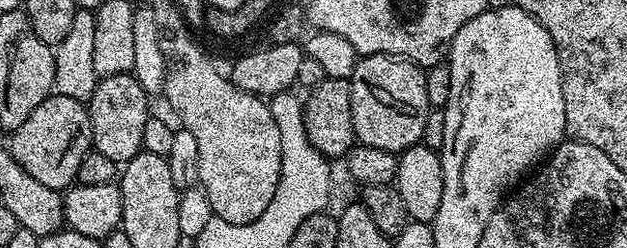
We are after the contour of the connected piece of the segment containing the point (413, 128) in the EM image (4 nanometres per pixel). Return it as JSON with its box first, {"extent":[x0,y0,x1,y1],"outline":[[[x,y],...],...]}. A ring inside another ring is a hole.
{"extent":[348,56,431,154],"outline":[[[362,56],[348,78],[353,135],[361,144],[400,154],[422,143],[431,111],[425,72],[401,56]]]}

